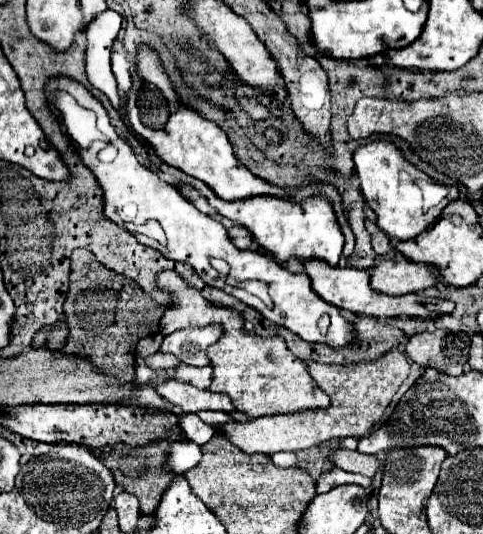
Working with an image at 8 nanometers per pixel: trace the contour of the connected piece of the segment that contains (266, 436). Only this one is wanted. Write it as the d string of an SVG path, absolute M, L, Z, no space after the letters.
M390 349L388 353L380 355L374 361L328 365L314 359L306 359L304 365L308 367L318 387L330 397L328 407L306 409L286 415L266 415L246 423L226 423L220 425L218 429L226 431L230 435L230 441L244 453L264 453L264 455L274 455L278 451L300 451L342 437L364 437L378 427L378 421L382 419L386 407L390 405L392 397L396 395L398 387L402 385L402 381L408 377L410 371L406 355L400 353L398 349Z

